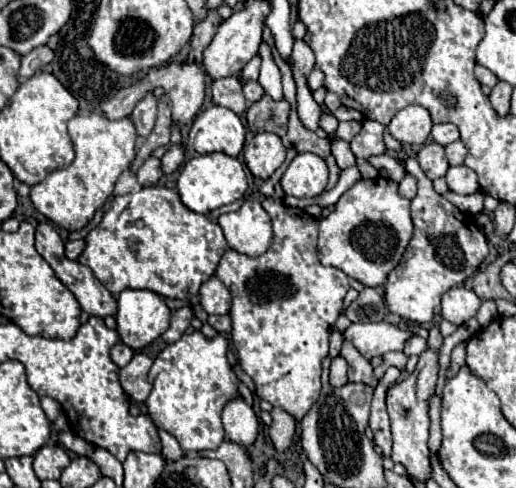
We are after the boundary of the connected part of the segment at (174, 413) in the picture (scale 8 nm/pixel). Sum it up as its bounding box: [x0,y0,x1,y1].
[146,332,238,452]

